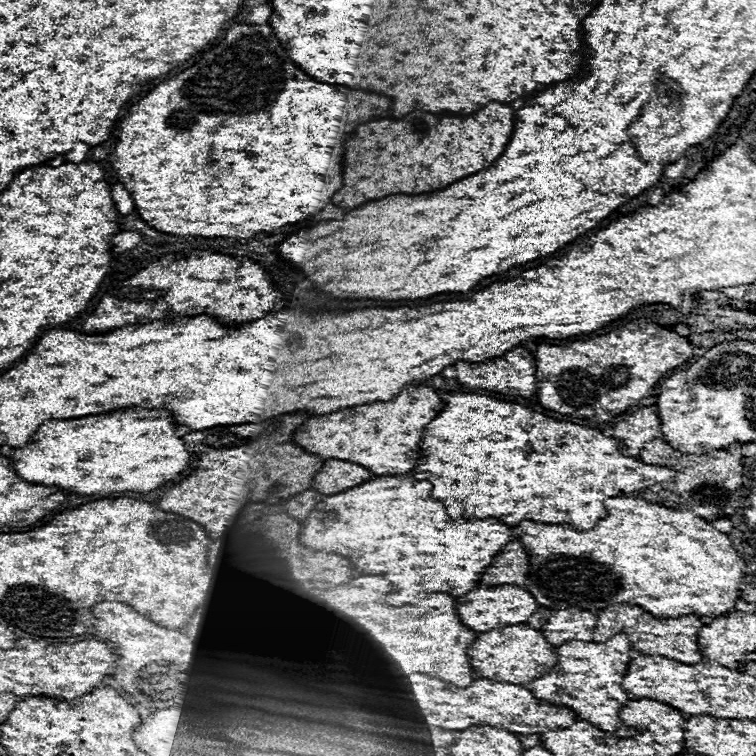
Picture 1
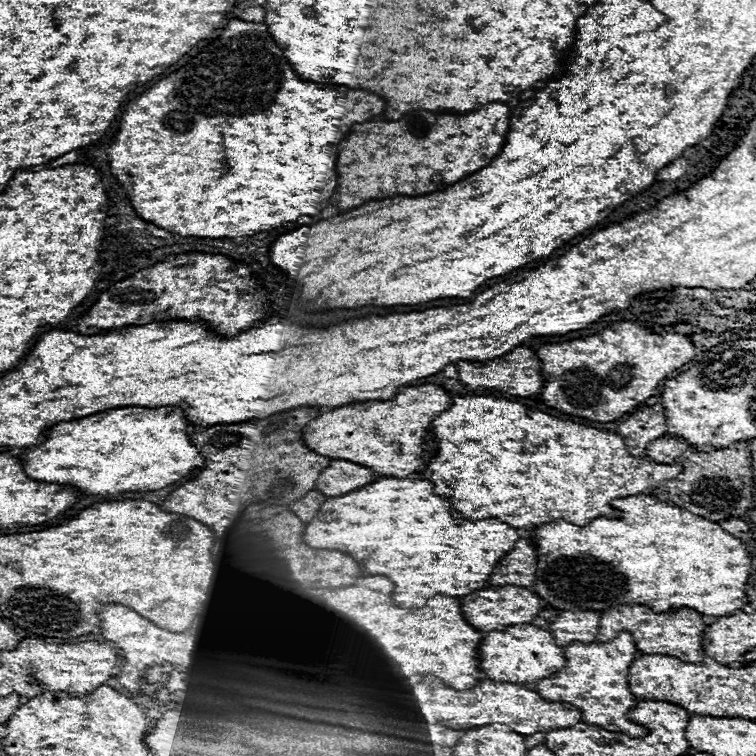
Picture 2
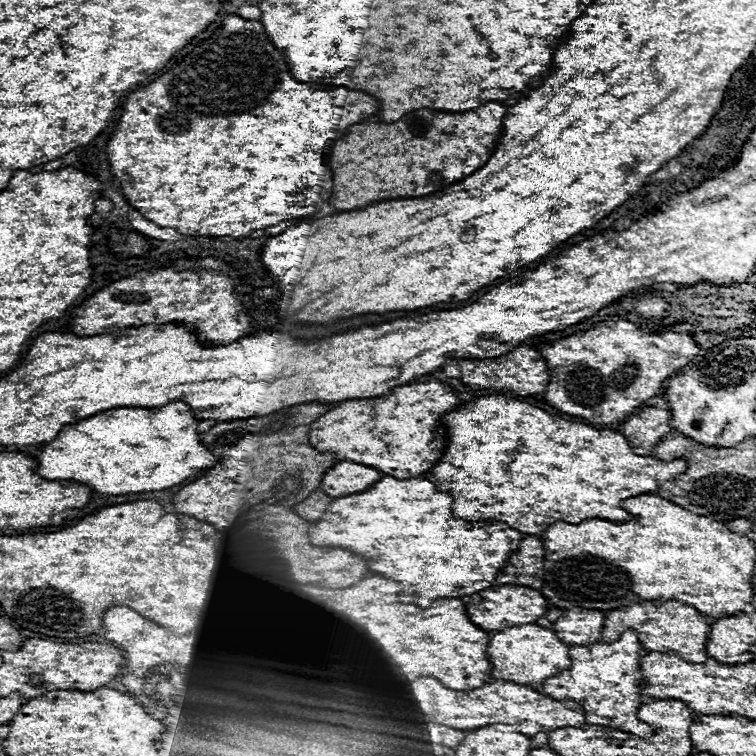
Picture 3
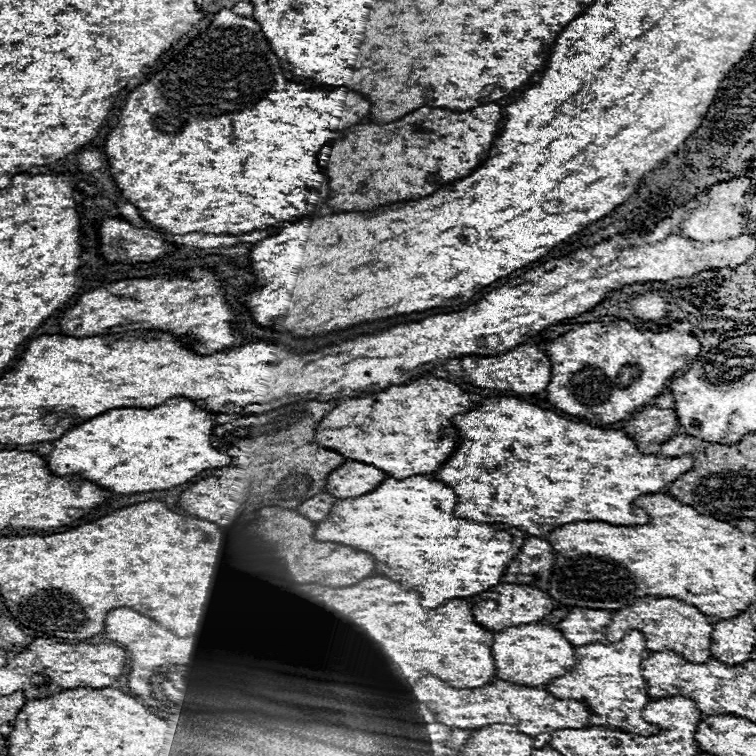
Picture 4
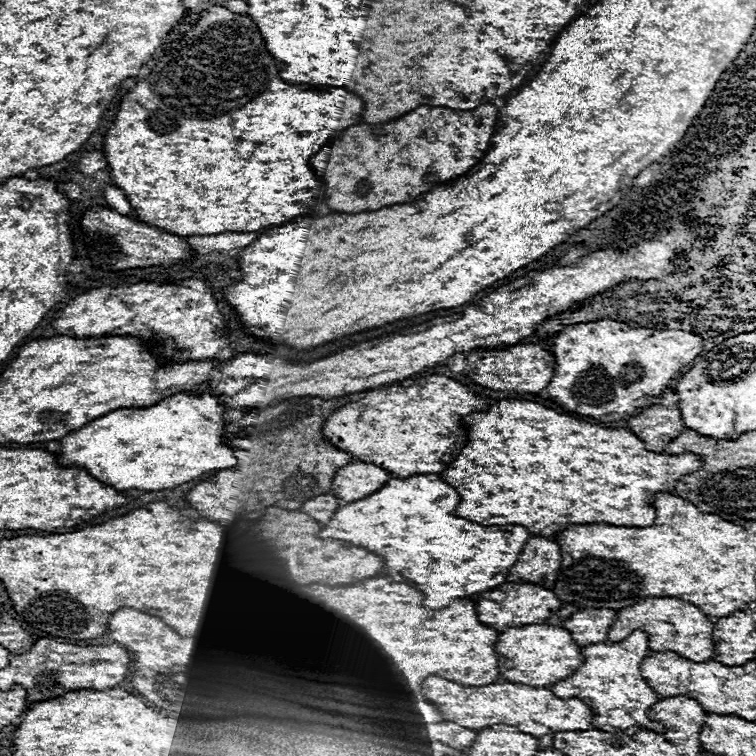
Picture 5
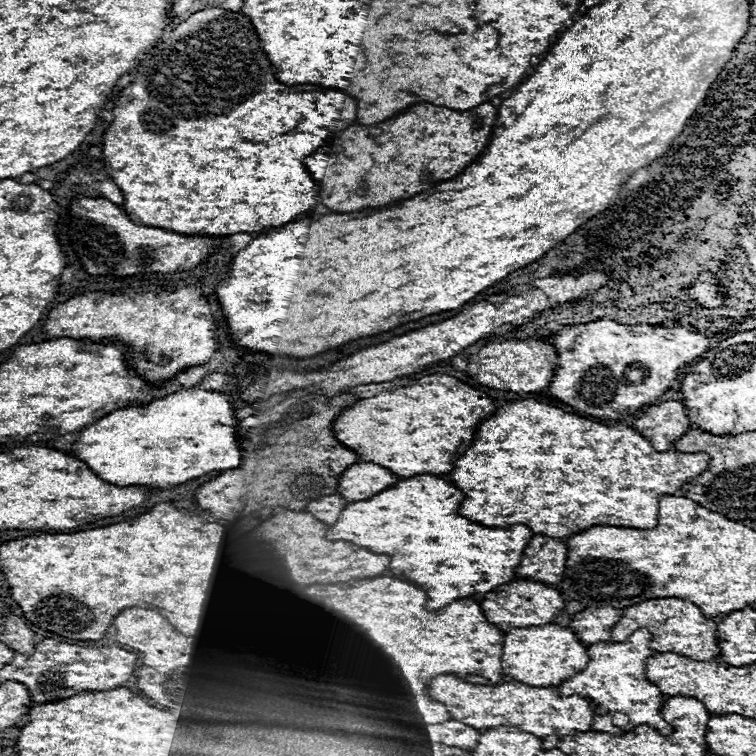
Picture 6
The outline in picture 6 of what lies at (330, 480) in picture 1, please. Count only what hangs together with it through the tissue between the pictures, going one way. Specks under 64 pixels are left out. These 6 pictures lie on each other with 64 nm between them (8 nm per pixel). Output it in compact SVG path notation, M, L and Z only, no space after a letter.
M358 462L342 472L338 480L338 494L350 504L372 498L382 490L390 488L392 484L396 484L398 480L400 476L386 468L380 468L374 462Z

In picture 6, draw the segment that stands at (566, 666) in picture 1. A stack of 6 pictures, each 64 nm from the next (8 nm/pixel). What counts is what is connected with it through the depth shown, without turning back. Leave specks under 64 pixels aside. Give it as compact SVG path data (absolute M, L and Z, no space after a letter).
M640 628L624 642L610 642L610 644L600 642L588 646L588 656L590 656L588 666L576 676L564 680L558 686L558 694L586 696L586 700L594 704L596 716L609 714L613 724L622 728L622 732L640 724L648 724L656 728L660 734L674 732L674 728L666 724L666 720L662 720L660 714L660 708L666 702L664 694L646 678L646 660L654 654L654 650L650 650L650 640L652 640L650 632L646 632L646 628Z

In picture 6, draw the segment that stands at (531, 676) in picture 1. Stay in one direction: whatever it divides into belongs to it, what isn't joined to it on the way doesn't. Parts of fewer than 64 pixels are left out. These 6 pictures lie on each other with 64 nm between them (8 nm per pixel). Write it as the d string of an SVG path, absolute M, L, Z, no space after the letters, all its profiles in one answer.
M544 624L528 628L512 628L504 634L502 646L502 670L512 680L530 686L558 686L562 680L578 674L588 664L586 646L576 638L576 632L568 626Z

